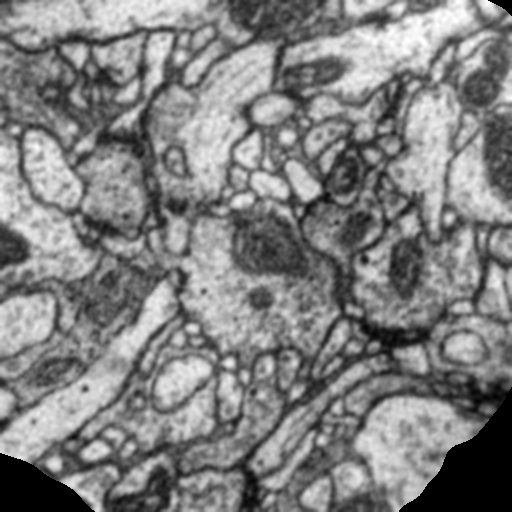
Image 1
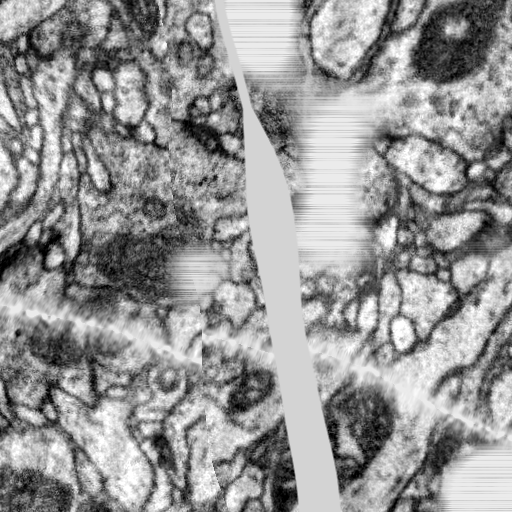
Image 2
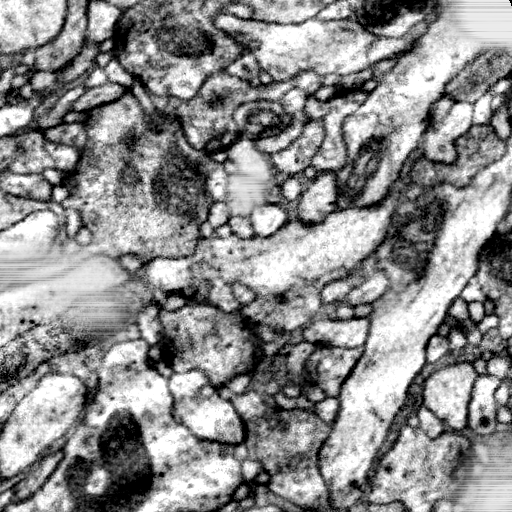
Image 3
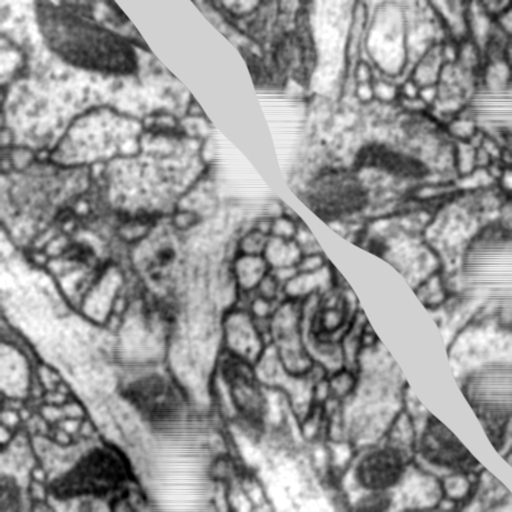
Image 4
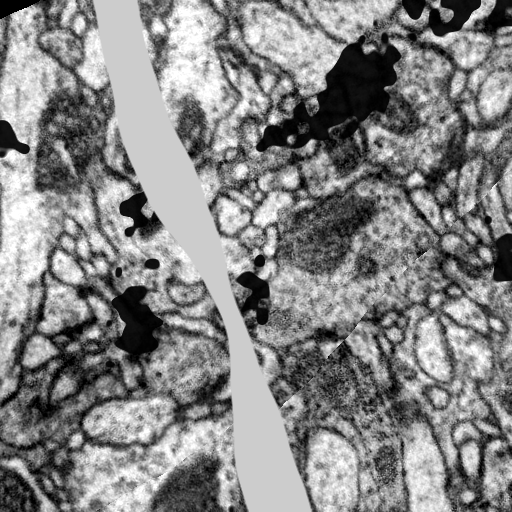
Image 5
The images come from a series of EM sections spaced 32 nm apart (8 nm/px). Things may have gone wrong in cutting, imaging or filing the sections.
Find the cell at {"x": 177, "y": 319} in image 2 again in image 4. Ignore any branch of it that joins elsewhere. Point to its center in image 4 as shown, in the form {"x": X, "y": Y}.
{"x": 282, "y": 252}

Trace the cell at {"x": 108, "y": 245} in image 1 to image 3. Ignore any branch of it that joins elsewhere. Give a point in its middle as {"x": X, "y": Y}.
{"x": 149, "y": 323}

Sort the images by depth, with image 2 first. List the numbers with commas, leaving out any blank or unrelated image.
2, 5, 1, 3, 4

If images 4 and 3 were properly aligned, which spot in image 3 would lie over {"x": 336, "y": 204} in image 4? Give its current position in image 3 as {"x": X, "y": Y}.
{"x": 183, "y": 180}

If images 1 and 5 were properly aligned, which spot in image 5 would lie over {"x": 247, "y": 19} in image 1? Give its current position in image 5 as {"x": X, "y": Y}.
{"x": 69, "y": 179}

